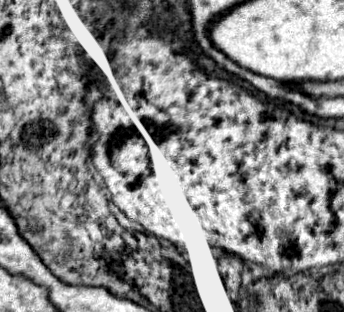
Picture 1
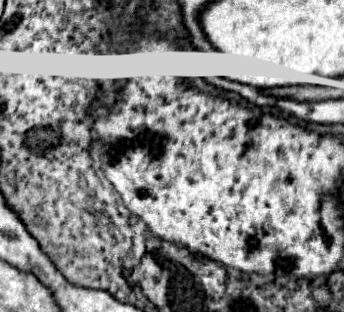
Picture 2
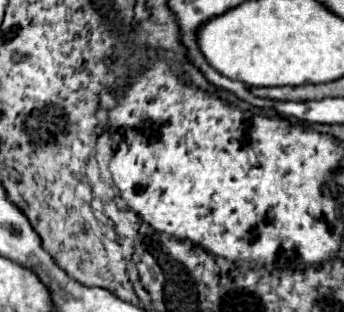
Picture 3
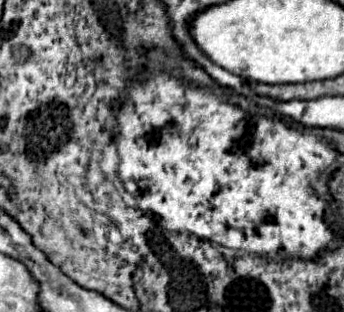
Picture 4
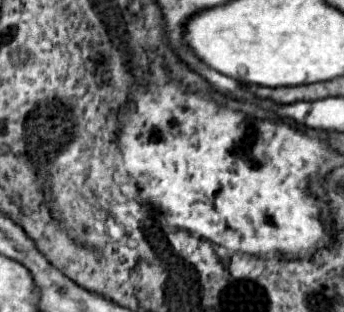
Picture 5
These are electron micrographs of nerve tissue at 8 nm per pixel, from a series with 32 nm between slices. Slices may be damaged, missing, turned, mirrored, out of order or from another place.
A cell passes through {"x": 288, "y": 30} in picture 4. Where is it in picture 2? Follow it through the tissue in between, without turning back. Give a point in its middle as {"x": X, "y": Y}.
{"x": 288, "y": 24}

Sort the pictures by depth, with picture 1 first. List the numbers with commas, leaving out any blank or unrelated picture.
1, 2, 3, 4, 5

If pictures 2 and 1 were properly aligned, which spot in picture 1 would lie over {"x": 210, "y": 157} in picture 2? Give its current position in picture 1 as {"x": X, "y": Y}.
{"x": 220, "y": 141}

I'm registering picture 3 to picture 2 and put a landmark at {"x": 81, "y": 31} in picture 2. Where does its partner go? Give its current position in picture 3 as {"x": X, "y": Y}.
{"x": 82, "y": 41}

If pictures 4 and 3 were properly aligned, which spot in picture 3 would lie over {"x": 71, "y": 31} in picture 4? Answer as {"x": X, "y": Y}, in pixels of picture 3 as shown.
{"x": 72, "y": 36}

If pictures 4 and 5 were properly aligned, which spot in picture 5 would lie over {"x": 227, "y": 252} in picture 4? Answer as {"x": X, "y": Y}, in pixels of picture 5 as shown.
{"x": 225, "y": 254}

